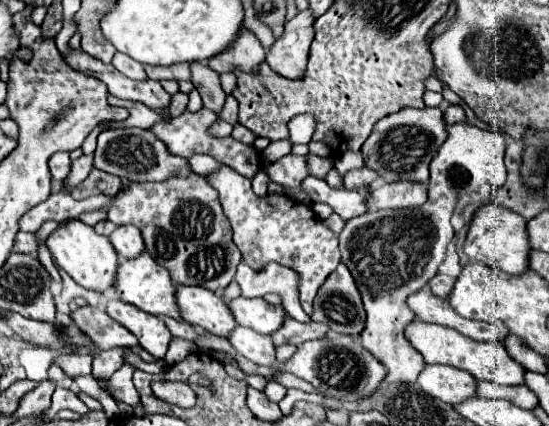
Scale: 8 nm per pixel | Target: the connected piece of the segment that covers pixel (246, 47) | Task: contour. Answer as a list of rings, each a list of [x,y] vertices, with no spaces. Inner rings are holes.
[[[241,27],[241,37],[237,37],[237,41],[233,41],[233,45],[225,49],[225,53],[217,53],[217,57],[211,57],[207,65],[217,73],[233,71],[235,67],[241,67],[243,71],[255,71],[263,59],[265,49],[259,39],[247,27]]]

